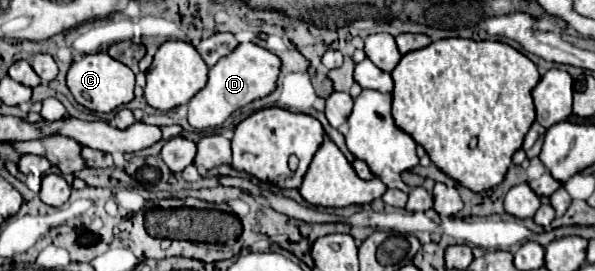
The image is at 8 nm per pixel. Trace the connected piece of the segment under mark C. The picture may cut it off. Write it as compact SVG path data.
M94 53L84 55L80 61L74 61L68 71L68 89L74 95L74 99L84 105L86 109L92 109L96 113L110 113L134 97L134 73L130 67L122 65L120 61L112 59L108 53Z

